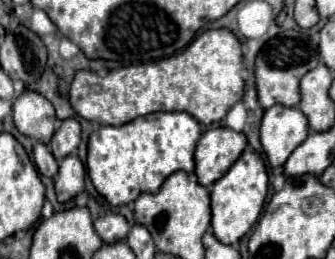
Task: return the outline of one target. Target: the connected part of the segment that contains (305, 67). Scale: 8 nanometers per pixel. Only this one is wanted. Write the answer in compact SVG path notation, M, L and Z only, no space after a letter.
M286 30L264 44L256 56L256 86L262 108L274 104L296 106L300 102L300 78L318 66L318 50L304 30Z

